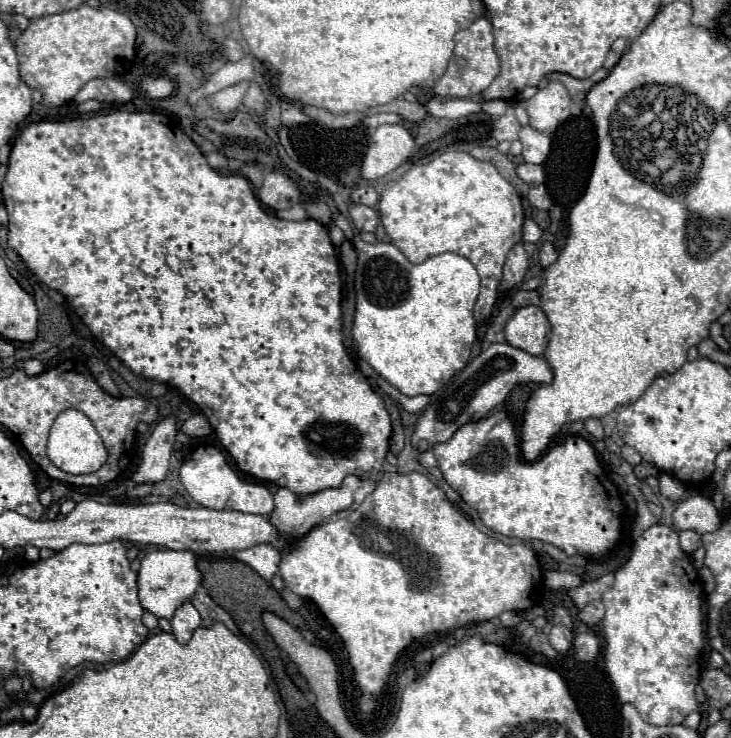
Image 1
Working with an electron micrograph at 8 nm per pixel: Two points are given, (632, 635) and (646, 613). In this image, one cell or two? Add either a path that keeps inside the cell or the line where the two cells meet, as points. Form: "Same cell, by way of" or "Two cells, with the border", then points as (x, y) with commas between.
Same cell, by way of (639, 626)

